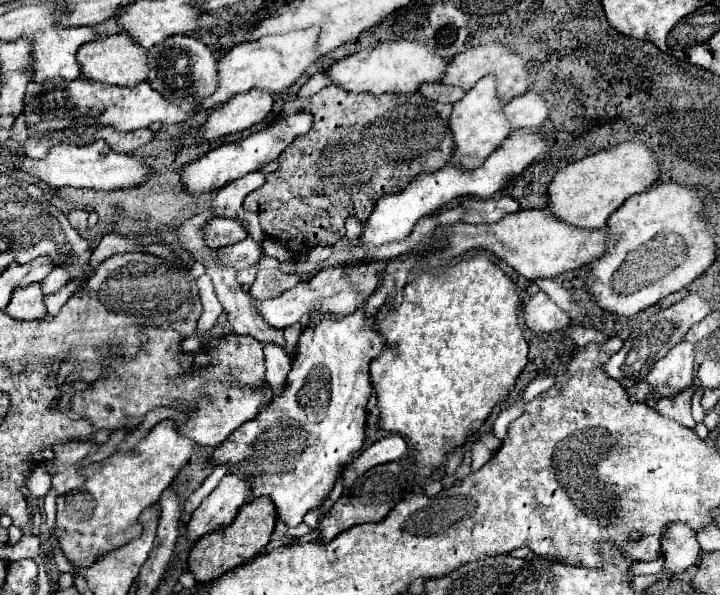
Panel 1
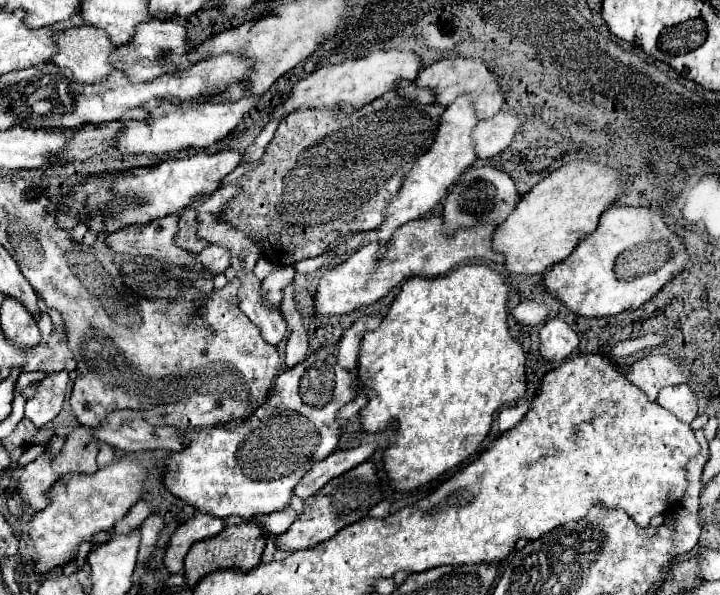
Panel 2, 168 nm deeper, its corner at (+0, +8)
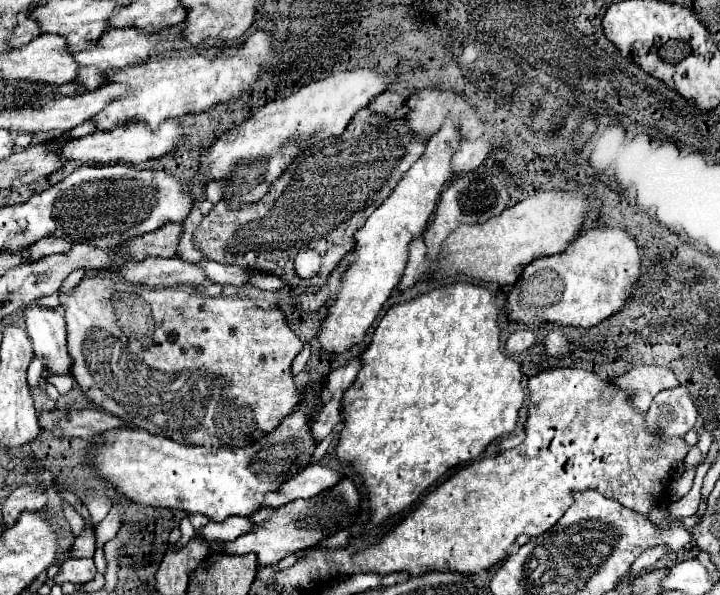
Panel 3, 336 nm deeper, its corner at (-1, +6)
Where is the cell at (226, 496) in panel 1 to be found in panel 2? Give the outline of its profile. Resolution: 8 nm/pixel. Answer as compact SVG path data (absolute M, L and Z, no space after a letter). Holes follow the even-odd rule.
M196 513L196 517L182 523L172 533L166 553L164 553L164 565L166 565L168 573L170 575L182 573L182 565L184 565L184 557L186 557L188 549L198 541L218 535L224 529L224 525L226 525L224 519L216 519L216 517L204 515L204 513Z

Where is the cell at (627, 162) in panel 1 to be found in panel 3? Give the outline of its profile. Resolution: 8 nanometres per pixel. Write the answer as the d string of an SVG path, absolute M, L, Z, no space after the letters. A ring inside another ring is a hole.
M581 189L539 191L533 197L505 209L499 217L491 217L483 225L462 224L443 243L441 263L431 277L453 275L457 271L501 285L513 285L521 271L535 259L565 251L579 235L585 215L591 211L589 197Z

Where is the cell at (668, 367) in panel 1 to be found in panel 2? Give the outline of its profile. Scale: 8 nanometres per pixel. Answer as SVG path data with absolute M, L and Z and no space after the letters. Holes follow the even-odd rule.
M666 353L648 355L648 357L636 361L630 367L630 371L626 373L626 379L630 383L634 383L638 389L642 389L646 393L646 397L652 401L658 397L660 389L664 389L668 385L688 383L688 377L690 377L688 369Z

